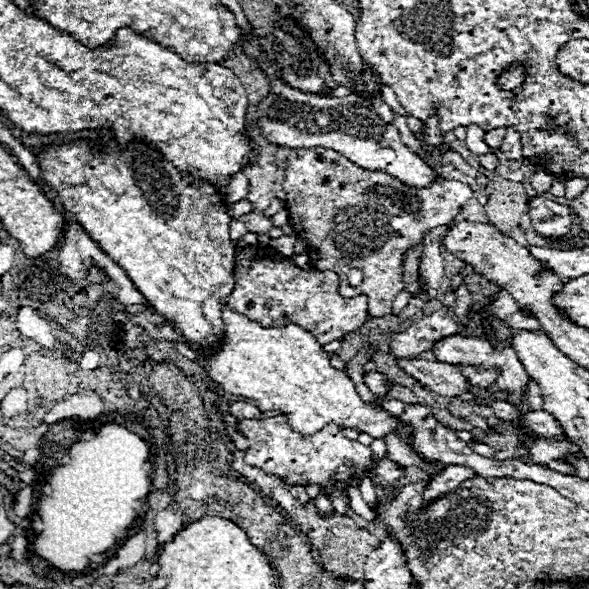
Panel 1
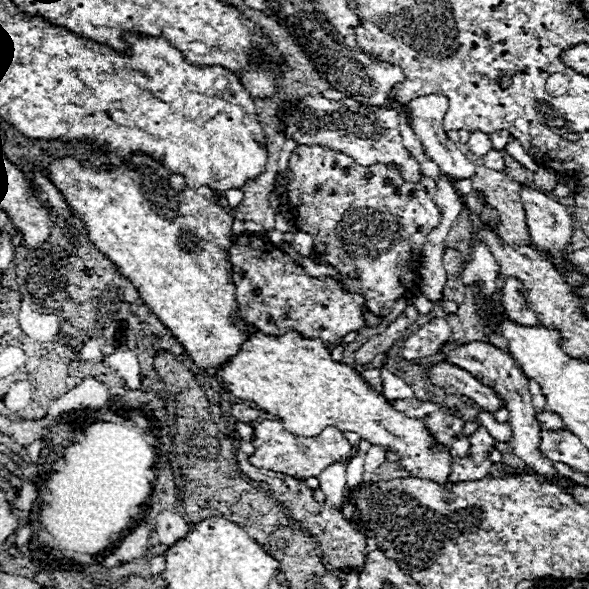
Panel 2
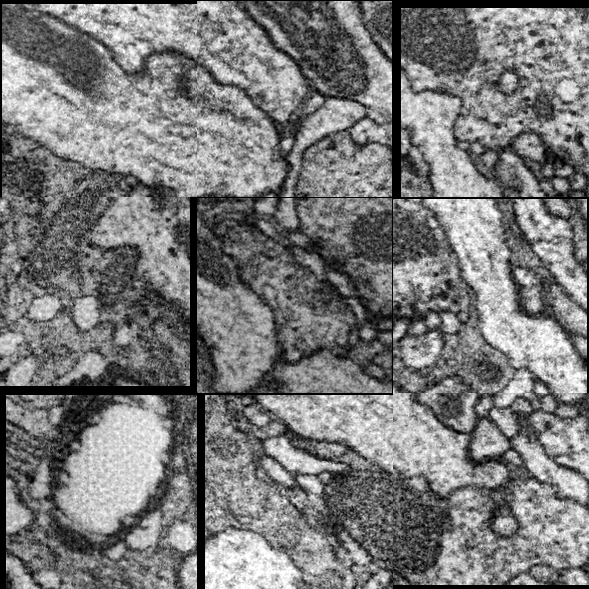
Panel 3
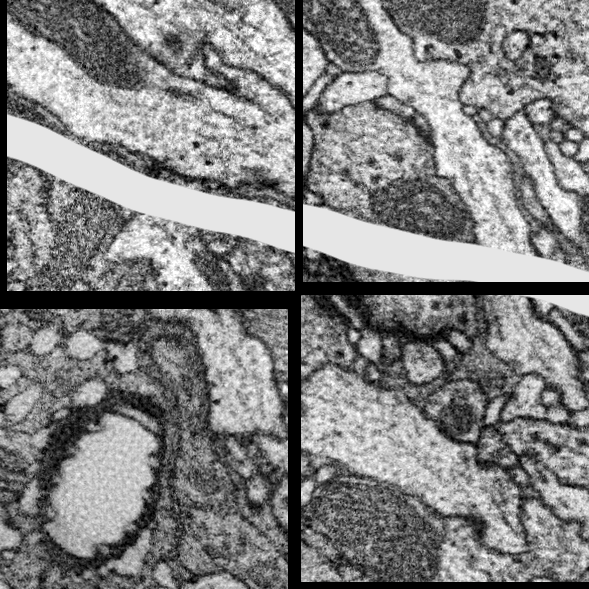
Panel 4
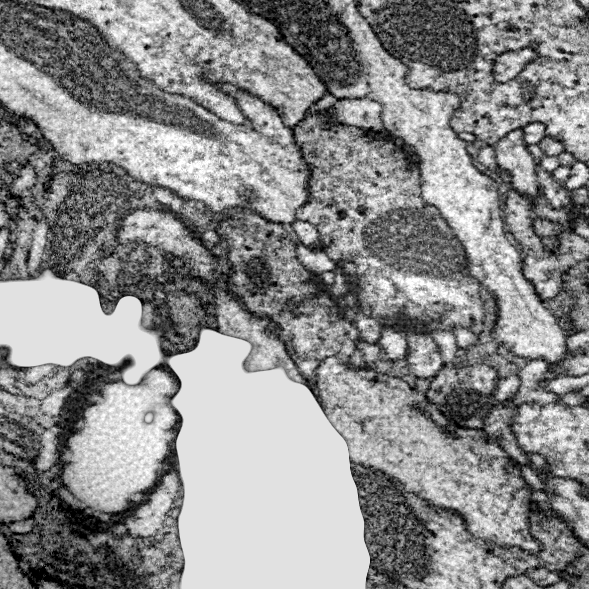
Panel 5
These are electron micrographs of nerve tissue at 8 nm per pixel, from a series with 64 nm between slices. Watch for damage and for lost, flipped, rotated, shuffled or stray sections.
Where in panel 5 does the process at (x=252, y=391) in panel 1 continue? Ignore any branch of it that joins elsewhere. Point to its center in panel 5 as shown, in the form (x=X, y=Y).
(x=374, y=419)

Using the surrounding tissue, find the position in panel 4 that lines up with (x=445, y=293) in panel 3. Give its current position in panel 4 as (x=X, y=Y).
(x=449, y=302)

